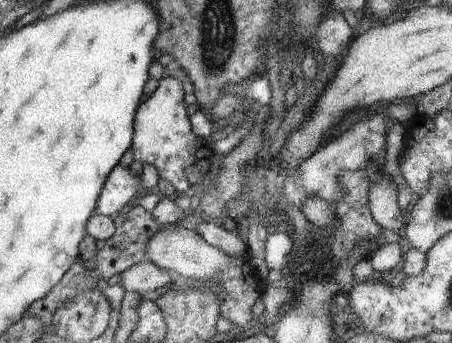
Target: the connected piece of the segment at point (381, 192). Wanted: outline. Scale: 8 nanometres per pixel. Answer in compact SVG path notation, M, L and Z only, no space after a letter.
M390 178L369 186L369 204L373 220L385 230L401 232L407 214L402 214L397 204L397 192Z

